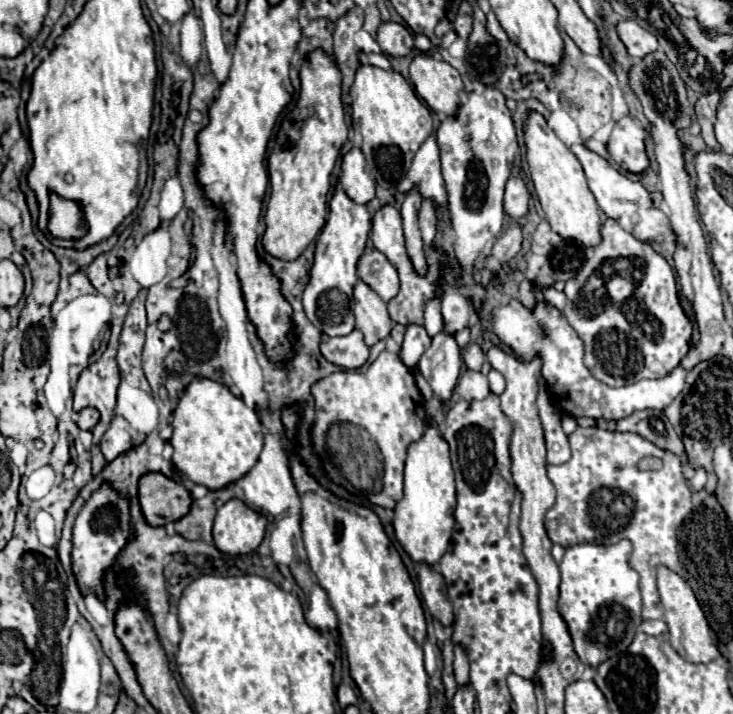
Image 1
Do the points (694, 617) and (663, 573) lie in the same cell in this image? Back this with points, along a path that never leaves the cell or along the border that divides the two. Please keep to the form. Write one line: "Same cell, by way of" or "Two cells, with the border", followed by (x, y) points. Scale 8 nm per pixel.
Same cell, by way of (676, 603)

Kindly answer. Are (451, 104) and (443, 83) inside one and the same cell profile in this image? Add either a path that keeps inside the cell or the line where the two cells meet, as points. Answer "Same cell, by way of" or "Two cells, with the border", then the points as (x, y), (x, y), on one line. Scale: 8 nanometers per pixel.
Same cell, by way of (446, 94)

